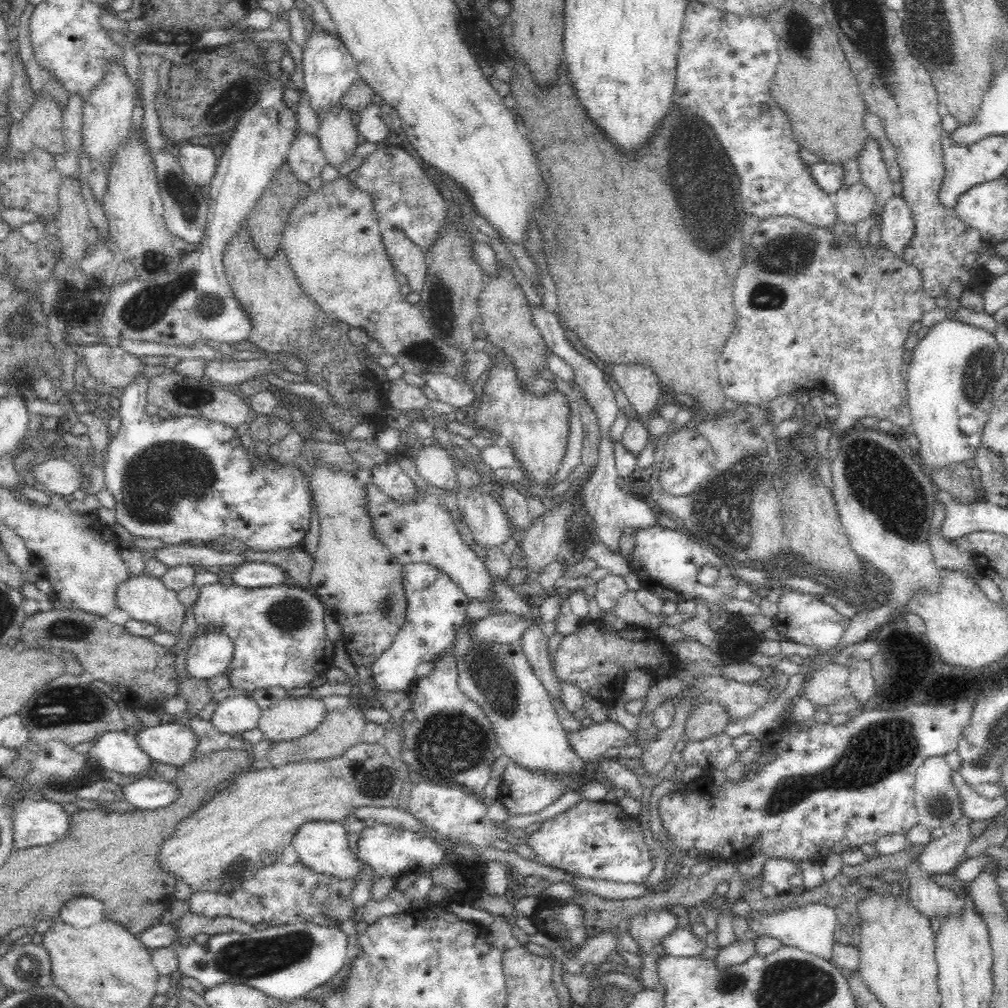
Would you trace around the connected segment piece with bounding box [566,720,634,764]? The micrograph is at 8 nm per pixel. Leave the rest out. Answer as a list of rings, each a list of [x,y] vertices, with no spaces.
[[[605,721],[594,723],[587,728],[566,732],[566,739],[576,755],[584,761],[584,764],[599,762],[606,756],[606,750],[610,747],[622,748],[626,744],[634,745],[634,736],[628,733],[620,723]]]

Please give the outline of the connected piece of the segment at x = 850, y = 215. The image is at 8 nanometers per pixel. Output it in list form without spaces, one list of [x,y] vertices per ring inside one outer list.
[[[861,180],[852,186],[841,187],[836,196],[837,218],[845,225],[856,226],[860,220],[870,218],[876,206],[875,195]]]

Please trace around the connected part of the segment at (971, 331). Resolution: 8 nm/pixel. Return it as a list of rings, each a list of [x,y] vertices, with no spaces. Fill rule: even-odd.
[[[946,318],[932,327],[926,337],[919,340],[913,348],[907,372],[907,394],[911,413],[911,426],[907,434],[912,434],[920,442],[918,462],[926,468],[930,478],[934,472],[966,464],[968,460],[976,458],[976,452],[983,447],[982,437],[992,412],[993,390],[996,379],[1004,368],[1005,356],[1006,353],[998,348],[992,333],[986,333],[984,329],[972,327],[956,319]],[[962,418],[972,418],[972,422],[978,423],[978,430],[970,436],[964,434],[960,428]]]

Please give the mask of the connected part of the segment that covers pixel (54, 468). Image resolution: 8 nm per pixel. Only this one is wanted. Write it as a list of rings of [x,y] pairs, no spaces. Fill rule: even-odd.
[[[63,458],[48,459],[31,468],[27,464],[26,469],[26,472],[34,475],[36,483],[44,485],[50,494],[60,494],[69,498],[72,492],[85,486],[82,474]]]

